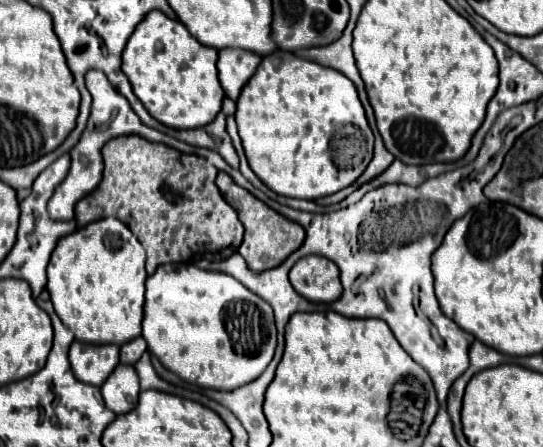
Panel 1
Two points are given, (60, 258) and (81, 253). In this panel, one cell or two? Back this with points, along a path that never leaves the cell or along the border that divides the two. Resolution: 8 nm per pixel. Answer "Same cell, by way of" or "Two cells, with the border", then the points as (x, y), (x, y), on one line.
Same cell, by way of (77, 269)

